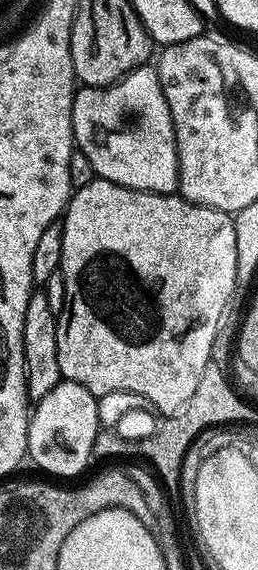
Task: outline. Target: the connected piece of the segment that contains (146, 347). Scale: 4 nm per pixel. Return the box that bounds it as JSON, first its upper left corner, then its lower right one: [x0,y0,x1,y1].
[58,178,238,418]

